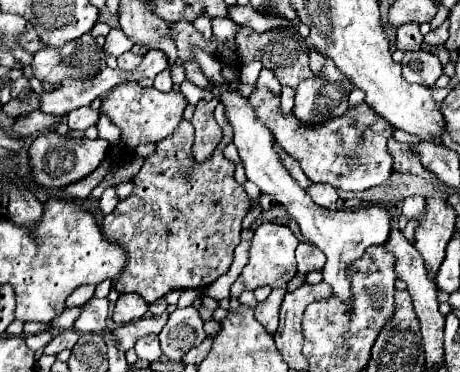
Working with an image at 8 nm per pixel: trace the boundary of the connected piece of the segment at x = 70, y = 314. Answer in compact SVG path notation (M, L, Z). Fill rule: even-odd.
M79 308L65 310L65 312L63 312L63 314L59 314L51 324L53 324L55 328L71 328L71 326L73 326L73 322L75 322L75 318L79 316L77 312L79 312Z

